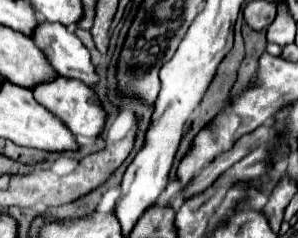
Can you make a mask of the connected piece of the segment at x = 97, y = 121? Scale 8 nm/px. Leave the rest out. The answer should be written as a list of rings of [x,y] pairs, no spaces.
[[[58,76],[52,84],[38,86],[38,90],[34,90],[34,98],[38,98],[38,102],[42,102],[42,106],[46,106],[52,114],[58,114],[58,118],[70,126],[76,138],[98,138],[104,130],[106,112],[102,110],[96,92],[78,80],[66,80]]]

